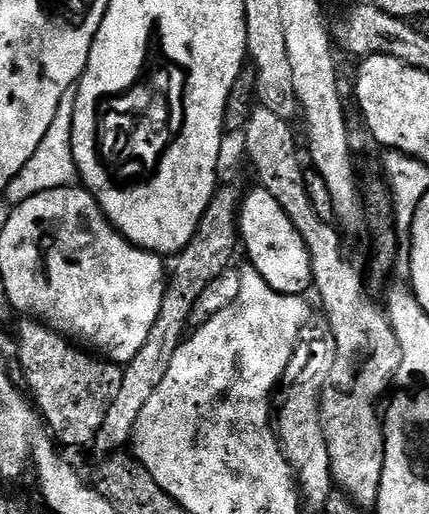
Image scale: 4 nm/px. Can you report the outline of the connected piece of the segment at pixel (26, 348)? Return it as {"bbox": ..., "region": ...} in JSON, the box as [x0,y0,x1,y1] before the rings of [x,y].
{"bbox":[19,317,123,447],"region":[[[30,317],[22,321],[24,323],[19,327],[19,371],[27,382],[26,390],[42,422],[46,426],[48,423],[52,433],[67,447],[94,444],[109,413],[109,405],[113,397],[117,397],[117,389],[121,389],[123,367],[72,345],[62,335]]]}

